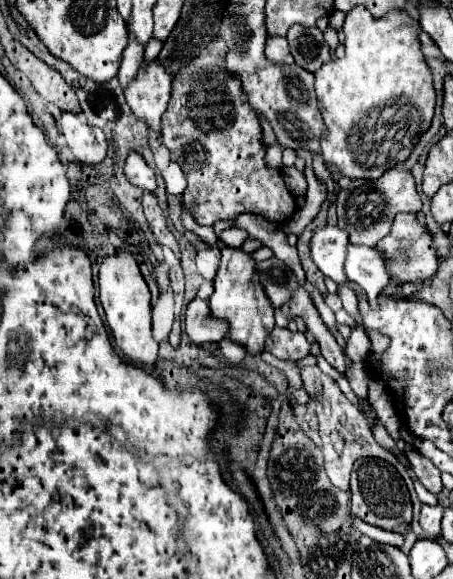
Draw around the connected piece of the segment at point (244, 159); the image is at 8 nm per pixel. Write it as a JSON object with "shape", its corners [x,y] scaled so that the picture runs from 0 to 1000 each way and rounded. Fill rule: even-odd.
{"shape":[[[475,62],[475,69],[466,69],[466,76],[457,76],[457,83],[448,83],[448,90],[439,90],[404,124],[395,124],[395,131],[386,131],[382,162],[355,207],[355,245],[373,256],[377,276],[400,287],[417,314],[400,339],[400,352],[444,390],[466,390],[479,380],[514,380],[536,366],[572,370],[598,383],[625,383],[651,366],[651,342],[634,328],[620,297],[585,280],[585,249],[576,242],[567,197],[545,180],[545,166],[536,166],[528,138],[519,138],[519,131],[501,131],[501,121],[492,117],[497,93],[501,76],[492,76],[488,62]]]}

